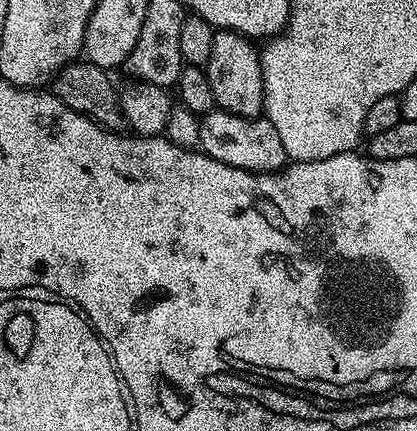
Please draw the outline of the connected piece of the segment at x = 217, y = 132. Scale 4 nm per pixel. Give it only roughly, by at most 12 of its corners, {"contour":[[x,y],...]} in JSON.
{"contour":[[213,110],[199,117],[199,151],[247,172],[289,159],[266,118]]}

